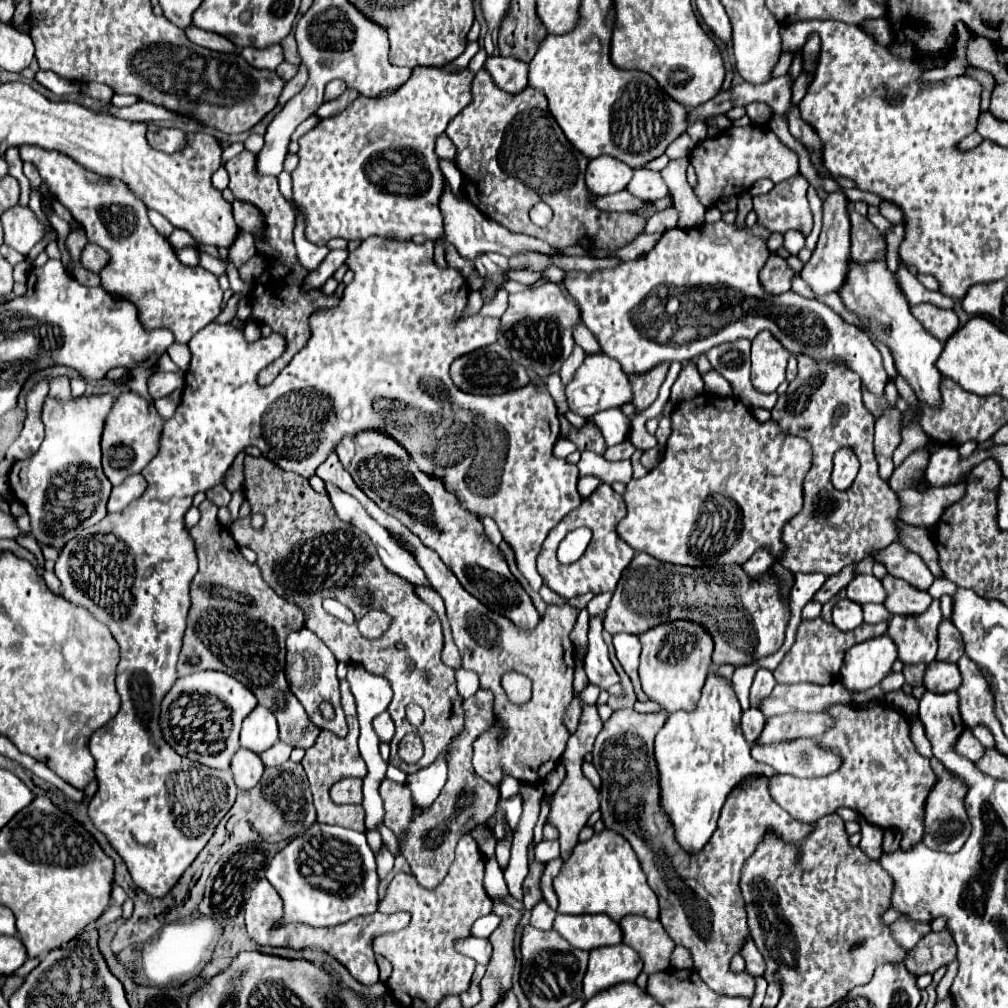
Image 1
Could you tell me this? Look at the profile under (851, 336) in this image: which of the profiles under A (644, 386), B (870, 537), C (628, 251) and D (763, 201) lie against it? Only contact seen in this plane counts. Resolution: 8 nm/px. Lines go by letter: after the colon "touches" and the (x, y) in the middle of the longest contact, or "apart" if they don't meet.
A: touches (650, 370)
B: touches (833, 365)
C: touches (646, 253)
D: touches (764, 227)

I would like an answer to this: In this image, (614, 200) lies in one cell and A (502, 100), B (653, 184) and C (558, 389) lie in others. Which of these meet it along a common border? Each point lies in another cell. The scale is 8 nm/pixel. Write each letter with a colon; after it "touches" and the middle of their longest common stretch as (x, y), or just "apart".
A: touches (607, 210)
B: touches (636, 196)
C: apart

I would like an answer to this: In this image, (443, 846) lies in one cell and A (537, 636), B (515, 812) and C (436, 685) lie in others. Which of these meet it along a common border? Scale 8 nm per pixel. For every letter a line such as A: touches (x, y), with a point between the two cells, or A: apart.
A: touches (483, 734)
B: touches (495, 805)
C: touches (458, 731)

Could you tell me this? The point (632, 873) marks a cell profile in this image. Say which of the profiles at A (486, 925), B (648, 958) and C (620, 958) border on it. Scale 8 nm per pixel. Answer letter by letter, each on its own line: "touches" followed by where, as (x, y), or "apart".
A: apart
B: touches (638, 914)
C: apart

